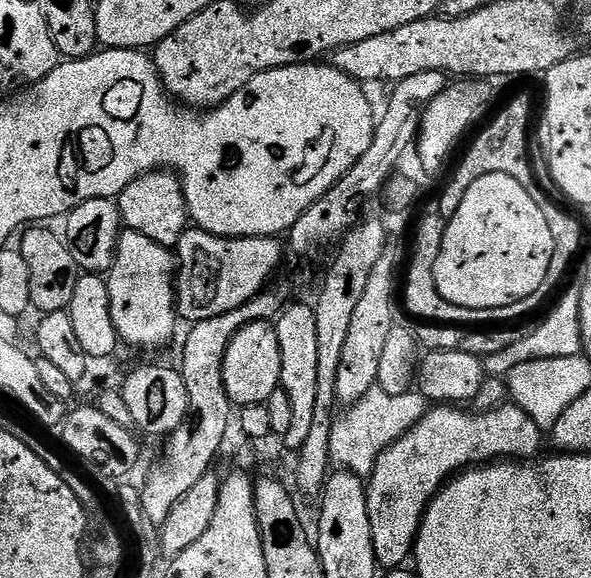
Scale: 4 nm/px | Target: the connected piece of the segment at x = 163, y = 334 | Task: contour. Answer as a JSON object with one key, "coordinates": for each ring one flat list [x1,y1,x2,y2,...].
{"coordinates":[[125,229,117,240,117,255,107,275,111,293,111,321,117,330,118,340,133,347,161,347,173,335,179,324,175,306,175,255,170,248,161,247,155,241,139,233]]}

